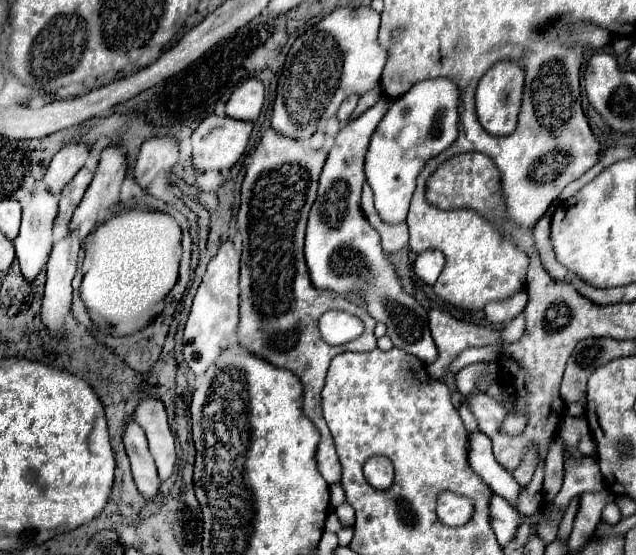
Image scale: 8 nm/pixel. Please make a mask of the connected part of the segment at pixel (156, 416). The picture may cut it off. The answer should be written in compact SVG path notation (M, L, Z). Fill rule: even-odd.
M151 397L143 399L141 405L137 407L135 421L143 427L143 431L147 435L149 451L159 469L159 479L167 481L175 469L177 451L175 451L175 437L169 429L163 403L159 399L151 399Z

